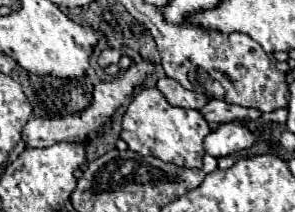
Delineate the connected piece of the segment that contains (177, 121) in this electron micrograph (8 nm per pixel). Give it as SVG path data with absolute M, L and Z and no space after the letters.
M157 87L141 89L133 101L129 103L123 115L121 139L129 145L131 151L139 155L151 155L165 163L173 163L179 167L203 167L203 139L209 133L209 123L195 109L183 109L167 103L163 93Z

